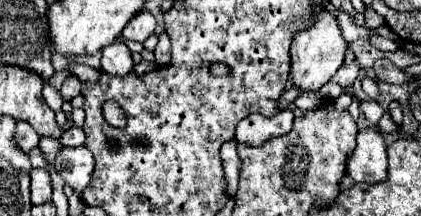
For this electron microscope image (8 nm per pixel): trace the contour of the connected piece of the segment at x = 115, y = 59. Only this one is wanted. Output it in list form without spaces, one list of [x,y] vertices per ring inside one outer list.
[[[115,41],[113,45],[101,49],[101,69],[109,75],[121,75],[121,77],[133,71],[131,51],[123,41]]]

